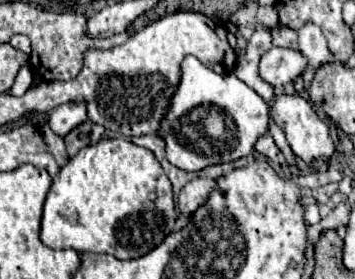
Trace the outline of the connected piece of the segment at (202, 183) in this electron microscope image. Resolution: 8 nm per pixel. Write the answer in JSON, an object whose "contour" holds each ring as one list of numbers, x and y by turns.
{"contour":[[195,178,191,180,179,194,179,212,183,216,193,214,199,206,205,204,205,198,209,198,209,194,213,192,213,186,217,186,217,180,213,178]]}

